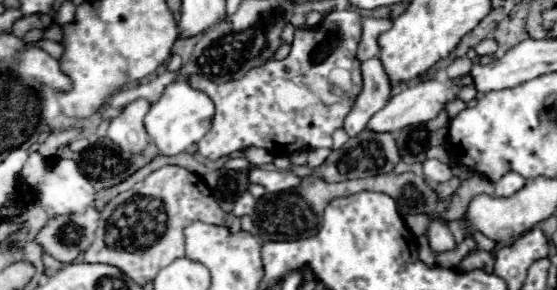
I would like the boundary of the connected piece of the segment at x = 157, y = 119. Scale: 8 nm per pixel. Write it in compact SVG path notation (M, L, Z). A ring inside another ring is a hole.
M174 80L164 88L162 96L154 104L150 104L150 110L144 118L144 126L152 142L158 146L160 154L176 156L180 152L186 152L210 130L212 118L214 118L214 102L210 100L210 96L202 90L192 88L186 80Z

